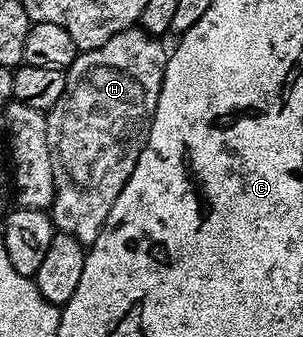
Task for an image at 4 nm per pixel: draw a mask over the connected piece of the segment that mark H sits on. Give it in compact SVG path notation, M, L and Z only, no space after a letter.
M134 26L126 28L122 33L118 33L114 37L110 37L110 41L106 41L106 45L98 45L98 49L79 52L66 72L68 80L66 81L63 99L59 99L51 111L47 112L48 144L52 146L52 157L56 162L56 191L52 195L52 206L50 208L52 226L56 231L61 231L70 237L74 237L79 243L90 245L98 237L106 217L110 217L110 209L114 209L114 201L118 201L118 193L122 193L126 181L130 181L130 173L134 173L134 165L138 161L141 149L144 148L144 142L148 139L148 130L156 112L158 93L162 89L162 81L164 80L170 54L169 48L167 46L164 48L160 43L163 42L159 38L149 35L147 31L139 26Z

